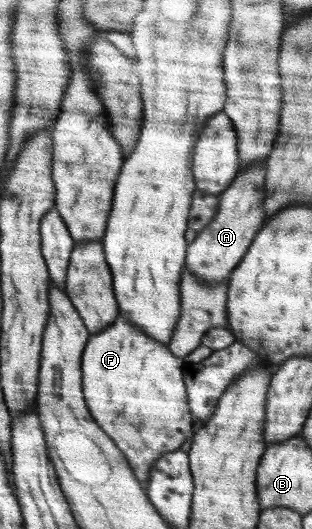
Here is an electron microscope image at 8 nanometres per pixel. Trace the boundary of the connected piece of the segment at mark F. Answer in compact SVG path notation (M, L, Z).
M118 312L118 316L106 330L90 333L84 356L86 404L90 415L102 430L110 436L116 446L124 453L136 479L147 490L150 469L162 455L182 446L184 440L192 440L192 415L189 408L189 394L186 391L183 358L178 358L165 344L150 337L140 327L130 323L128 318Z

